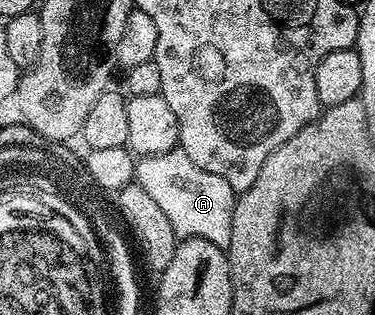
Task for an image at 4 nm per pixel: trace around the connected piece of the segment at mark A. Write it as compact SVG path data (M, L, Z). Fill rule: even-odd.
M178 145L166 153L141 155L136 159L136 177L134 180L162 208L162 213L174 225L174 233L180 239L201 239L210 241L218 247L230 245L232 232L232 214L236 204L237 192L217 177L206 173L190 161L190 157Z

